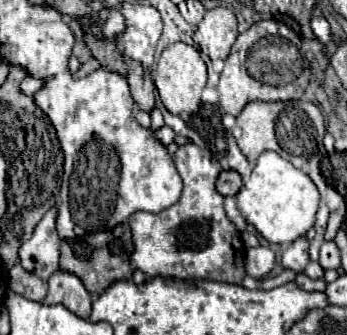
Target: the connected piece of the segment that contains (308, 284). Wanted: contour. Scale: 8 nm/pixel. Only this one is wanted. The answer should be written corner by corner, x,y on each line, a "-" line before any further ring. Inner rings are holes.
299,274
297,276
297,280
295,280
295,284
301,288
301,290
325,290
325,280
323,278
319,278
319,280
311,280
309,276
305,276
305,274

